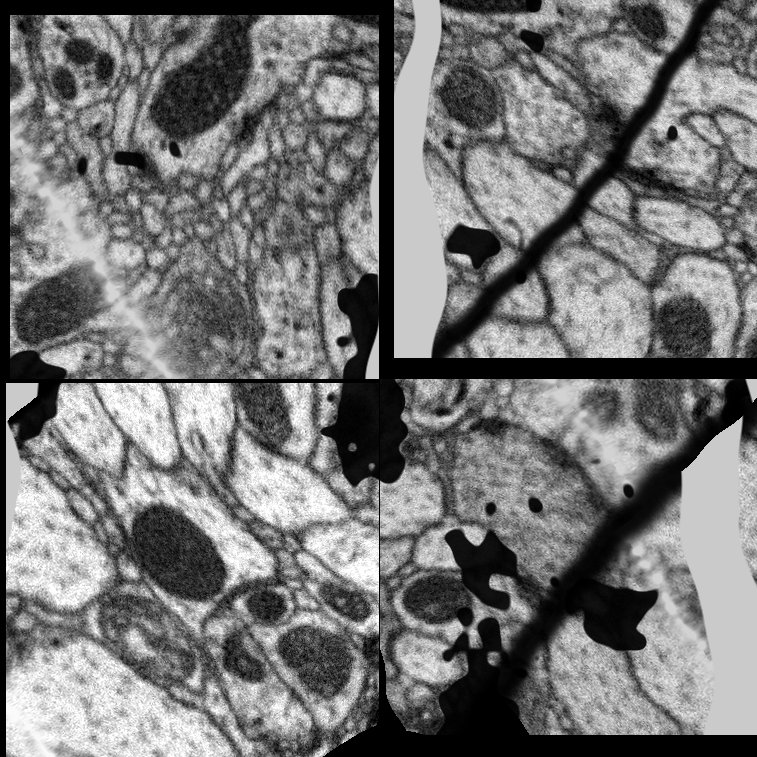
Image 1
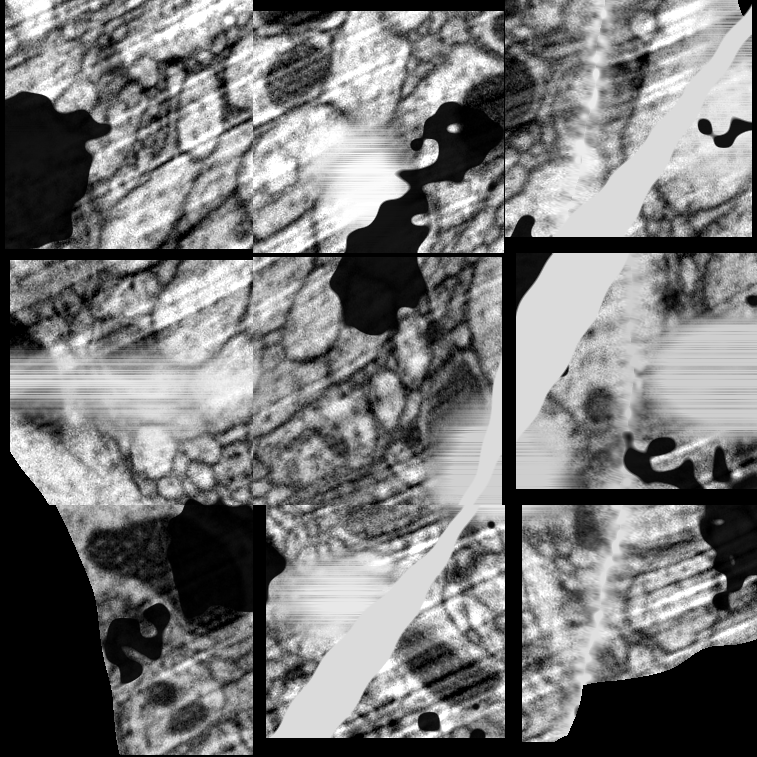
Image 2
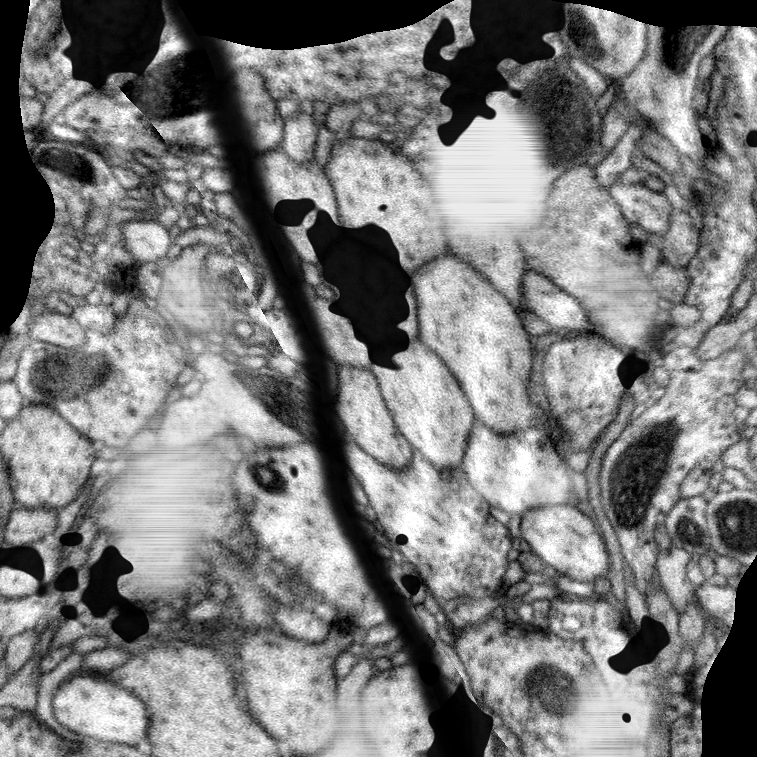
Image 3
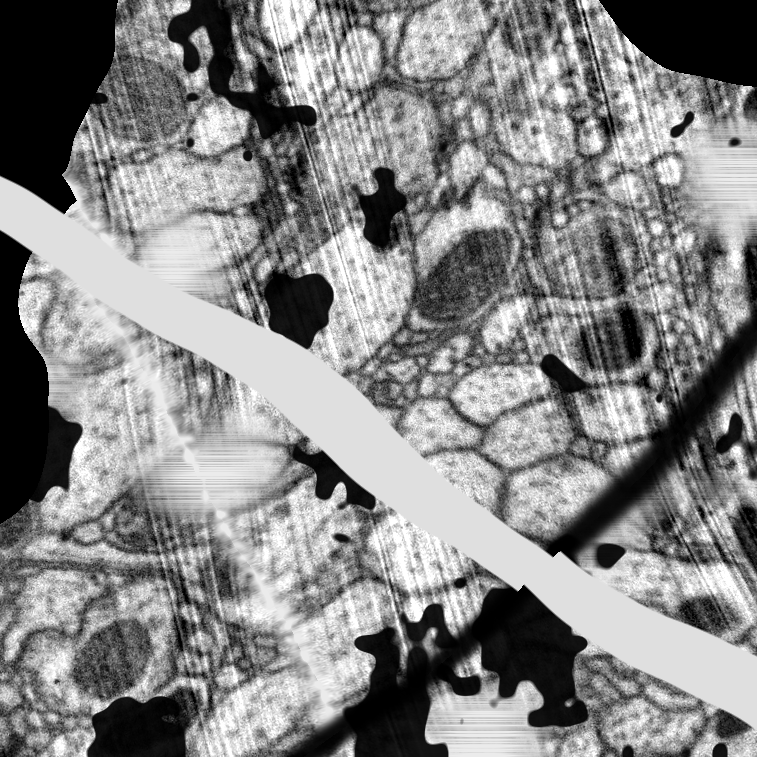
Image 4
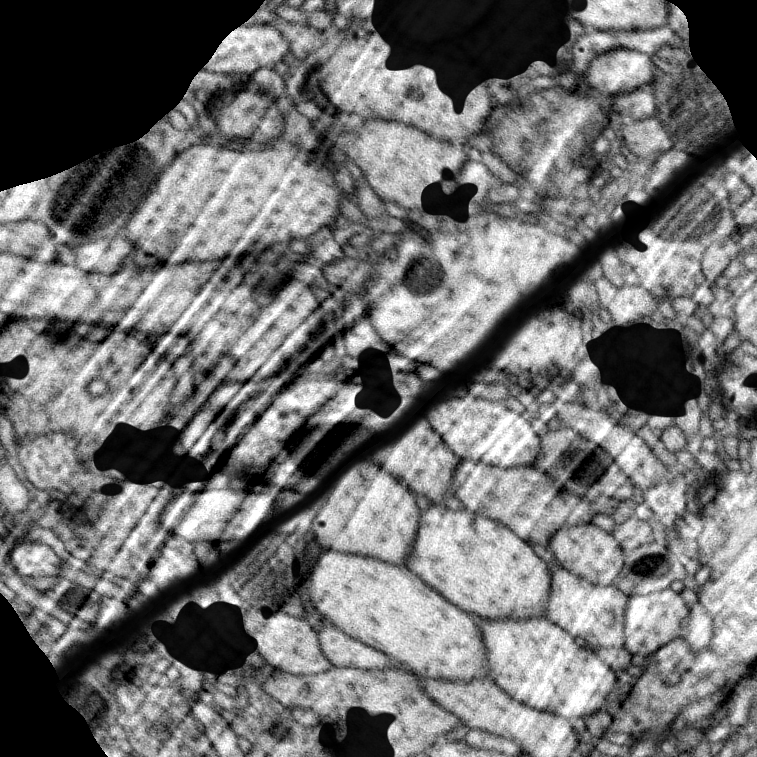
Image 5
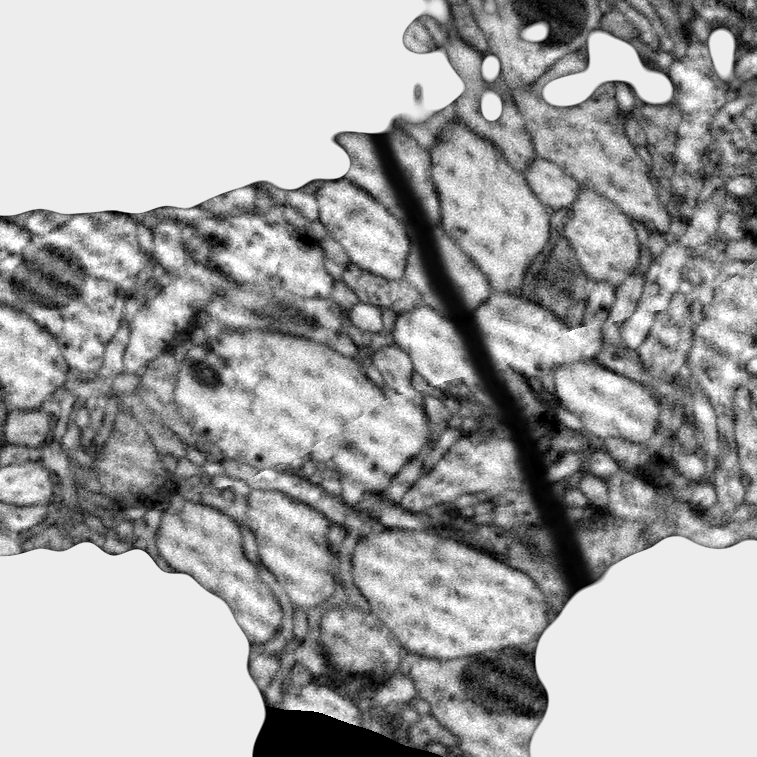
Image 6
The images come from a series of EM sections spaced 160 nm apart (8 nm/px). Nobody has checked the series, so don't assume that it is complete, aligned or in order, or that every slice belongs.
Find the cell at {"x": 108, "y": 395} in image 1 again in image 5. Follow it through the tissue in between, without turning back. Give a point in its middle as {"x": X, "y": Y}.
{"x": 363, "y": 510}

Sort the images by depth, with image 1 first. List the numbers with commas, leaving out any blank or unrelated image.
1, 2, 4, 3, 6, 5

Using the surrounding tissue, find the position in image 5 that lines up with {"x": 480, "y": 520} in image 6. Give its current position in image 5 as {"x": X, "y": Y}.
{"x": 240, "y": 284}

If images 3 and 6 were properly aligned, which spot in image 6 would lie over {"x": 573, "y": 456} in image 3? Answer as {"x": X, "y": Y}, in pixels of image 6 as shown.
{"x": 638, "y": 326}

